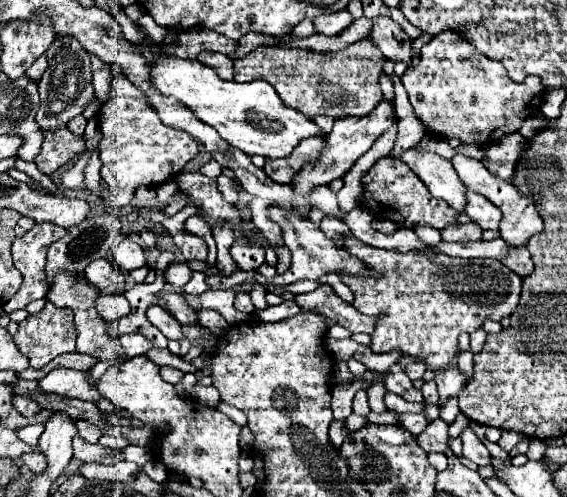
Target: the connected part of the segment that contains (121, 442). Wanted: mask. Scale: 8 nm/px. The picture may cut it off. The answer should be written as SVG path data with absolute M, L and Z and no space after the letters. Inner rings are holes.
M119 434L119 439L111 435L102 435L98 442L112 450L123 449L130 444L129 441L121 434Z

